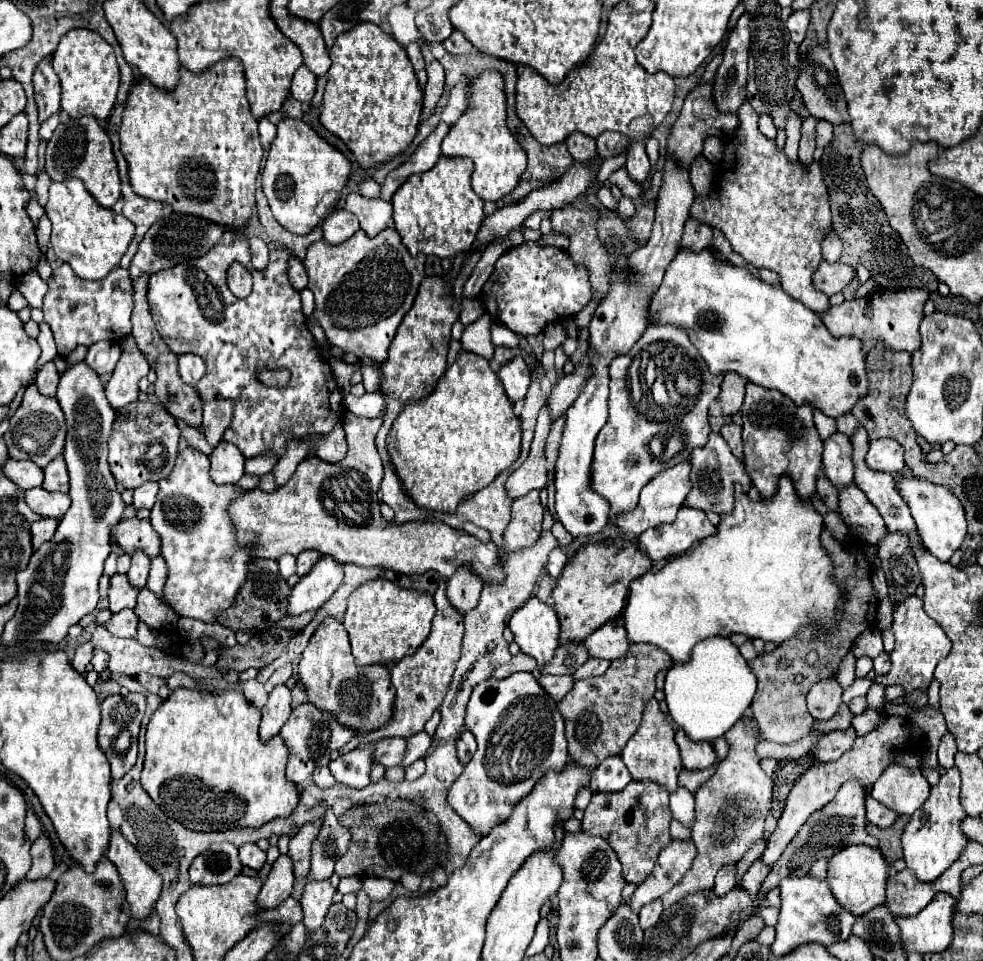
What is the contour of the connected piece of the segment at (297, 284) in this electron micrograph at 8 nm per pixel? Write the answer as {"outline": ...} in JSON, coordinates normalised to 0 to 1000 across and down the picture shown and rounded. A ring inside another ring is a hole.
{"outline":[[[297,266],[297,268],[293,268],[293,271],[295,271],[295,273],[293,273],[293,291],[295,291],[295,296],[297,296],[301,302],[311,300],[313,287],[311,287],[311,281],[309,281],[307,273],[305,273],[301,266]]]}

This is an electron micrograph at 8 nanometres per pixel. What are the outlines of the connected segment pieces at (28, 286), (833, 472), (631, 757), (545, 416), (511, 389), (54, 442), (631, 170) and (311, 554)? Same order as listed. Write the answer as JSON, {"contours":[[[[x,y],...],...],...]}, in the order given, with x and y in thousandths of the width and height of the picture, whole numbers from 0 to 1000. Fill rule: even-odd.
{"contours":[[[[35,283],[35,287],[26,287],[26,291],[18,296],[18,302],[24,306],[24,310],[33,320],[43,320],[43,312],[49,304],[49,296],[39,287],[39,283]]],[[[848,450],[844,456],[838,458],[836,479],[838,479],[840,495],[850,508],[857,508],[869,502],[867,466],[865,466],[865,458],[861,452]]],[[[665,726],[657,733],[655,743],[653,743],[653,751],[651,751],[649,760],[645,762],[645,766],[639,770],[639,774],[631,787],[633,787],[633,791],[645,812],[667,814],[667,816],[675,818],[680,824],[686,824],[690,820],[688,810],[690,810],[690,803],[694,801],[690,774],[686,772],[684,755],[678,751],[678,745],[673,743],[673,739]]],[[[553,420],[545,439],[545,450],[535,481],[525,491],[521,491],[519,497],[515,499],[515,510],[521,520],[533,516],[543,508],[549,510],[555,506],[555,462],[557,462],[560,445],[562,445],[560,425],[557,420]]],[[[523,370],[517,379],[511,379],[507,393],[513,400],[519,418],[525,418],[535,412],[535,406],[539,402],[539,383],[529,370]]],[[[37,400],[26,402],[24,414],[18,427],[10,435],[10,445],[4,452],[4,458],[14,479],[31,479],[41,487],[47,487],[59,472],[63,472],[65,458],[67,458],[67,441],[59,416],[51,412],[43,412]]],[[[647,146],[639,152],[637,158],[637,177],[641,181],[641,185],[649,191],[653,191],[659,181],[661,181],[661,169],[659,169],[659,160],[657,160],[657,152],[655,148]]],[[[311,572],[311,574],[307,574],[301,583],[303,583],[303,599],[311,599],[313,595],[315,595],[315,591],[326,583],[326,574],[321,574],[321,572]]]]}

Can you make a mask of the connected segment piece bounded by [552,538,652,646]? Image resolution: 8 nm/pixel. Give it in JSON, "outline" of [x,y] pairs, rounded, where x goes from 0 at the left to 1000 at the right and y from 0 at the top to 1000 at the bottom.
{"outline":[[[616,562],[608,566],[600,566],[592,570],[576,589],[572,599],[568,601],[566,612],[562,614],[564,635],[570,645],[570,672],[572,670],[590,670],[600,662],[600,658],[608,656],[619,645],[625,645],[633,639],[641,606],[663,589],[661,581],[649,574],[645,562]]]}

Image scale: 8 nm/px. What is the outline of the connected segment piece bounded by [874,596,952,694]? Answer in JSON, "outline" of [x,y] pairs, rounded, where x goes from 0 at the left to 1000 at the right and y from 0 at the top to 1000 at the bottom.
{"outline":[[[924,620],[918,629],[909,635],[909,649],[907,658],[911,664],[911,674],[905,681],[907,697],[903,701],[891,702],[890,710],[897,714],[916,714],[922,722],[930,718],[944,718],[952,691],[966,678],[968,670],[960,656],[940,637],[940,626],[934,620]]]}

